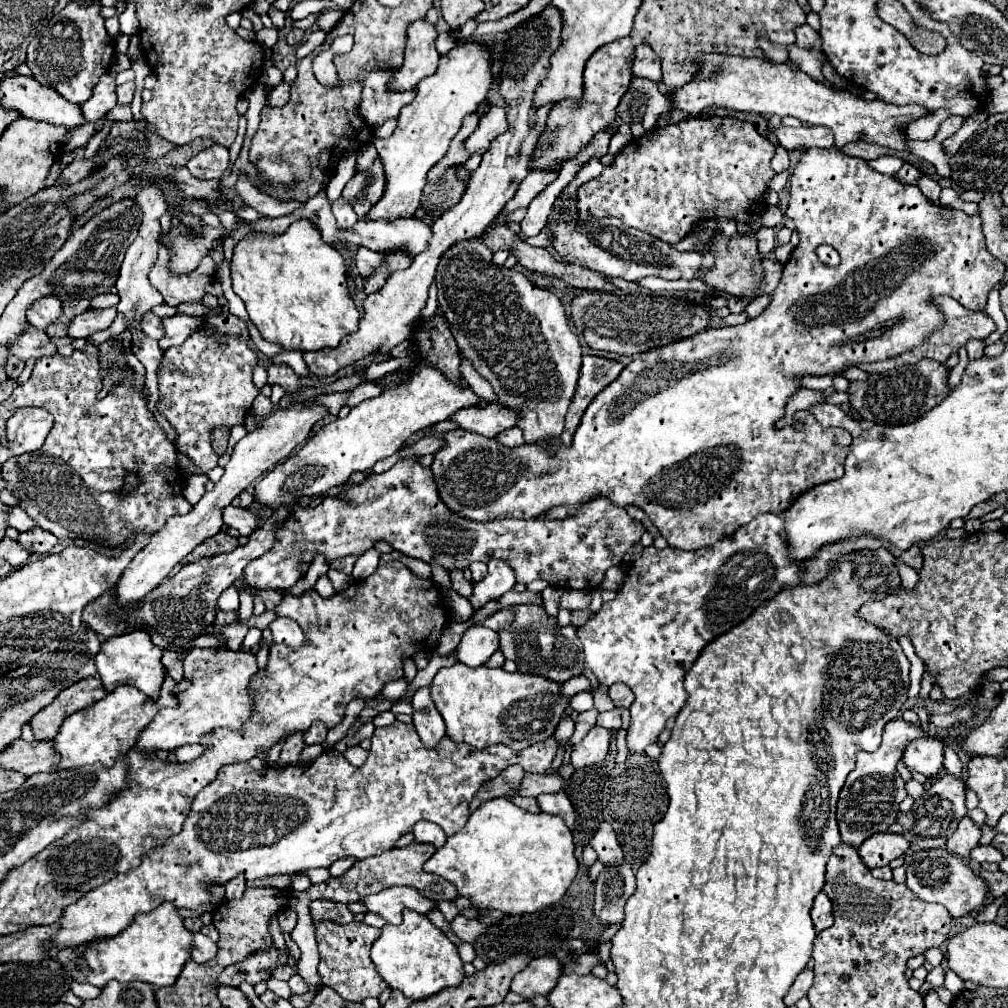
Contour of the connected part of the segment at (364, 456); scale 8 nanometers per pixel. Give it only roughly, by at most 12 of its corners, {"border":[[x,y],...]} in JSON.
{"border":[[422,361],[256,485],[320,495],[480,397]]}

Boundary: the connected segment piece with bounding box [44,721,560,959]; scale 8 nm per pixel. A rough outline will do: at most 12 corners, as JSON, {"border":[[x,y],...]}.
{"border":[[378,727],[364,767],[328,749],[226,765],[182,831],[62,909],[48,957],[208,887],[296,875],[458,833],[512,755]]}

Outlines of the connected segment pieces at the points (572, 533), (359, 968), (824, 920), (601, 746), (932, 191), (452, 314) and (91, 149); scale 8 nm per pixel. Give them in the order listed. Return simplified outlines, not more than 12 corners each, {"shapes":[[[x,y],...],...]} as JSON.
{"shapes":[[[416,457],[294,507],[244,579],[386,541],[446,571],[594,591],[644,525],[606,497],[566,519],[472,521]],[[314,923],[322,985],[348,1003],[388,987],[370,959],[380,929]],[[818,893],[812,907],[816,931],[832,925],[832,901]],[[592,727],[572,749],[576,769],[598,763],[610,749],[612,731]],[[928,175],[920,177],[918,187],[938,203],[940,185]],[[482,237],[438,307],[526,443],[552,445],[582,365],[560,299]],[[112,121],[104,125],[102,131],[88,141],[84,159],[94,157],[102,139],[106,139],[106,129]]]}

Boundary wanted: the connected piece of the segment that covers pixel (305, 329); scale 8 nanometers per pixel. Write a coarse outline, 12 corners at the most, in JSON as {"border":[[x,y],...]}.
{"border":[[302,219],[246,235],[232,289],[264,341],[358,331],[344,257]]}

